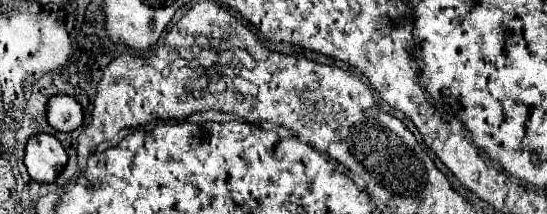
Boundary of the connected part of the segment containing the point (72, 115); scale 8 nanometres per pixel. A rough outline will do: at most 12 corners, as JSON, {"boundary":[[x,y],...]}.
{"boundary":[[66,94],[52,96],[46,120],[58,132],[82,126],[82,106]]}

